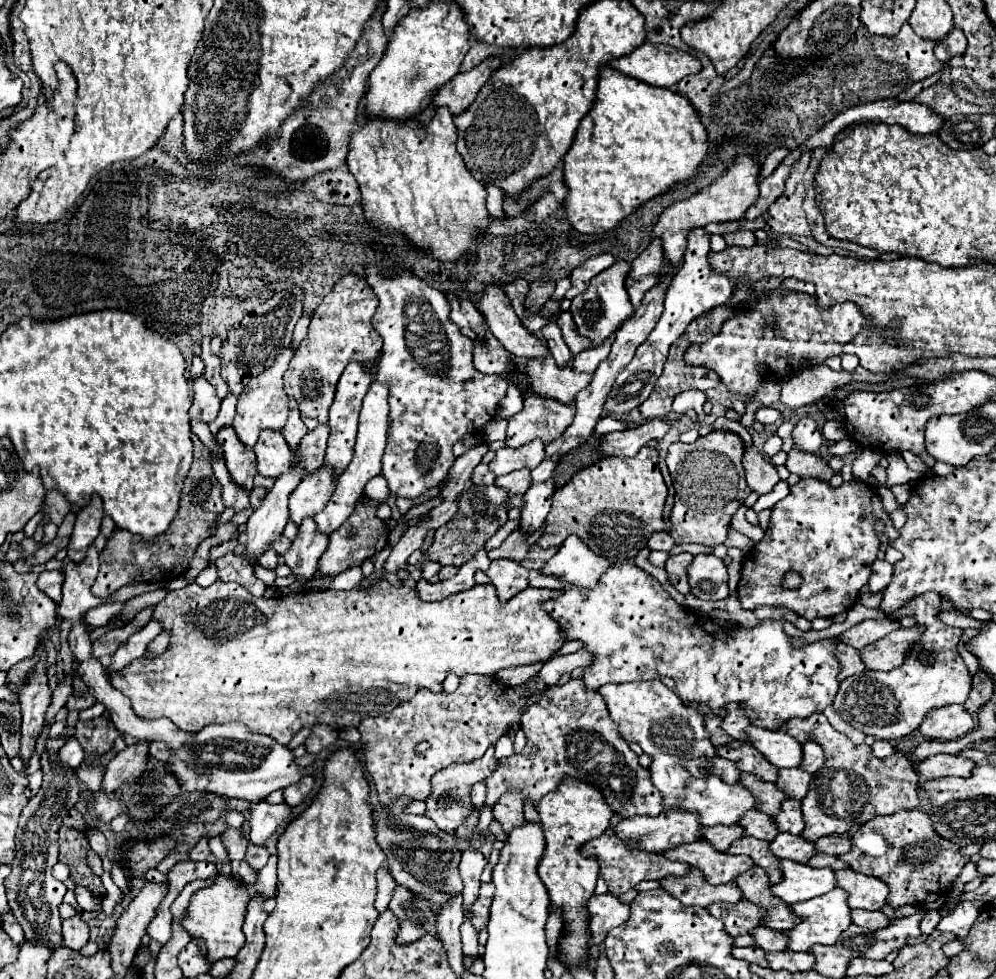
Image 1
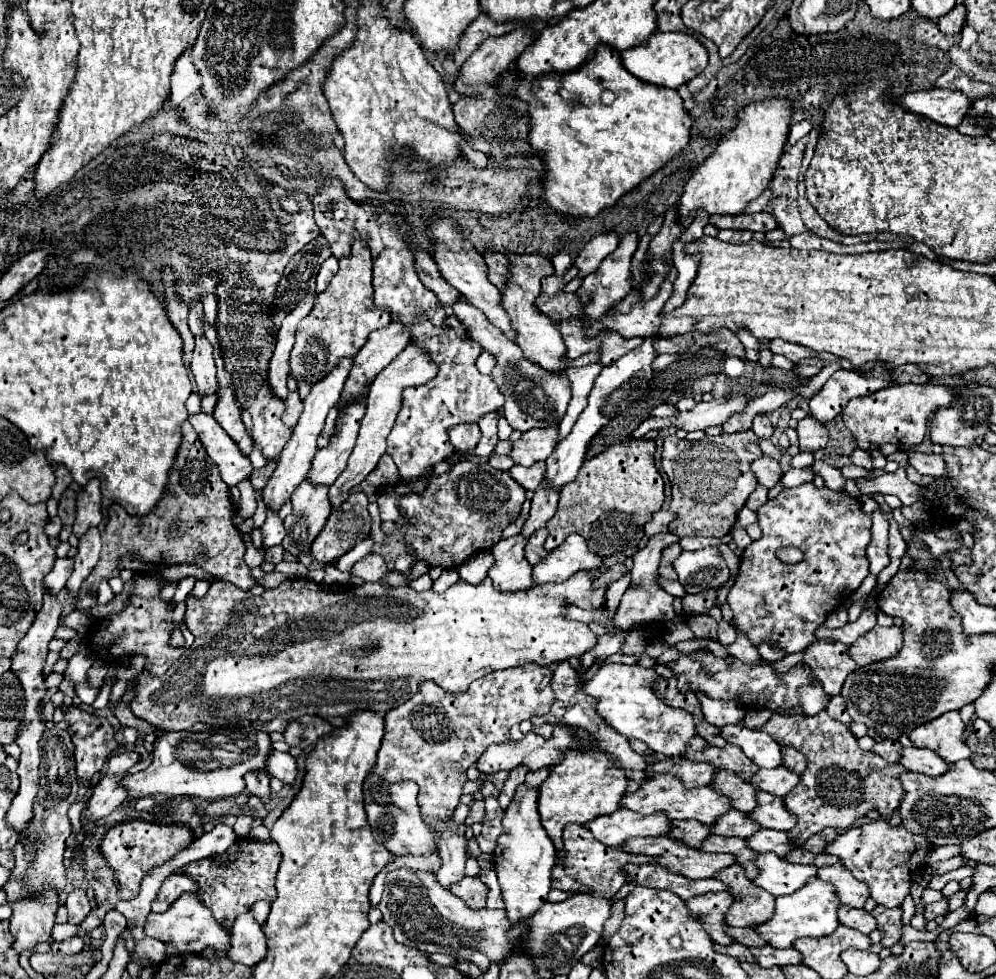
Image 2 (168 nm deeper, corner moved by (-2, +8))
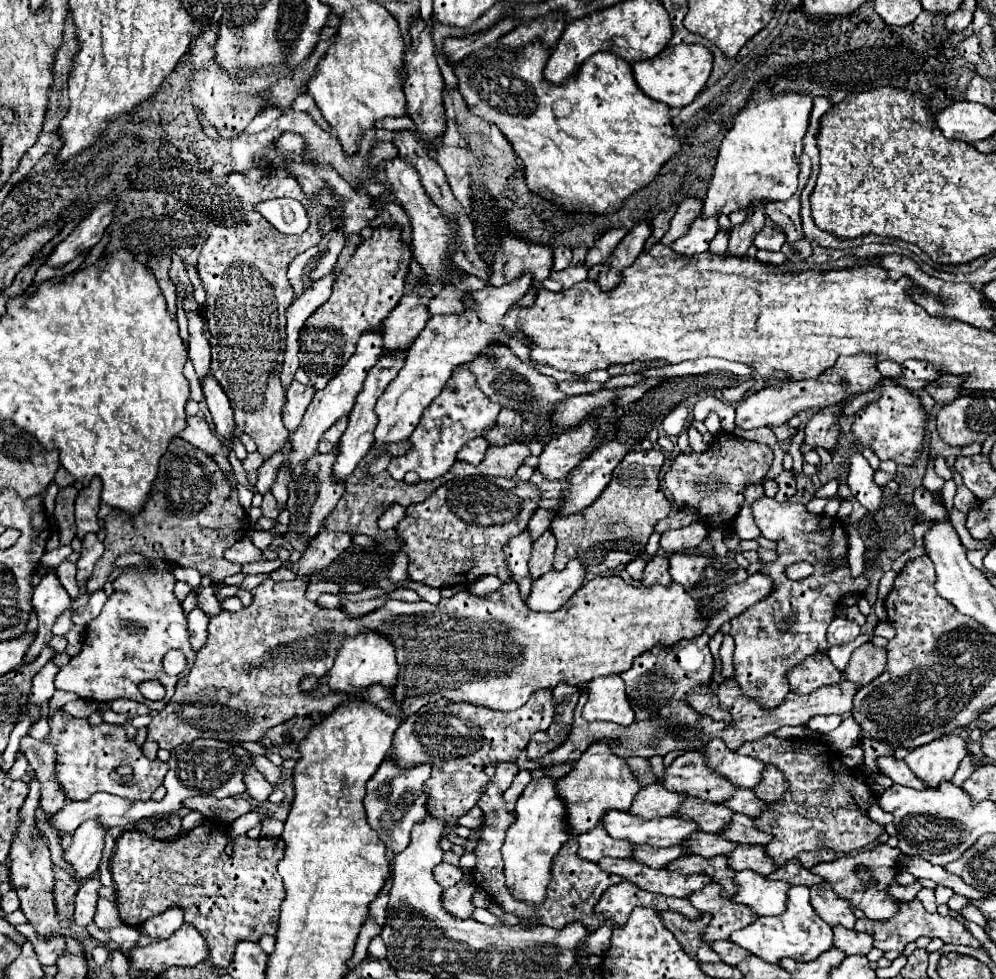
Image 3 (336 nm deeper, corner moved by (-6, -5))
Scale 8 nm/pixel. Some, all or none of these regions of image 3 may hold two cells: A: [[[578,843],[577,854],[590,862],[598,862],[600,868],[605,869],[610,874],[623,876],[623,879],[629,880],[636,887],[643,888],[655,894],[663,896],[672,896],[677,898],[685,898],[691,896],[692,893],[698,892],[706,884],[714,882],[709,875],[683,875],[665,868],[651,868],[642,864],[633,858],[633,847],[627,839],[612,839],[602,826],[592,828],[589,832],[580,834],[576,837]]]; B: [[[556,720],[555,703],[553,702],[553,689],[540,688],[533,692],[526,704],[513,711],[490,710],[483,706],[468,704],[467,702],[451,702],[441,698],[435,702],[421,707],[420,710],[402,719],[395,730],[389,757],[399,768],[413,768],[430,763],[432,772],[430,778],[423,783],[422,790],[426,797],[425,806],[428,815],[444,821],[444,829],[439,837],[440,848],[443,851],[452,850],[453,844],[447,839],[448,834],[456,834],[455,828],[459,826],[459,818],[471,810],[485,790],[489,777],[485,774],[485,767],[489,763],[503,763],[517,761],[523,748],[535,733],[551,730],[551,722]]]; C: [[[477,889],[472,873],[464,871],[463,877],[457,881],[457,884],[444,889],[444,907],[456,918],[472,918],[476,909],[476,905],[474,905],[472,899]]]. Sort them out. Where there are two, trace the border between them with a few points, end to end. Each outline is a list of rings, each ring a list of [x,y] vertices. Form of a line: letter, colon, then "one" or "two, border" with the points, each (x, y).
A: two, border (632, 857), (606, 856), (598, 863)
B: one
C: one

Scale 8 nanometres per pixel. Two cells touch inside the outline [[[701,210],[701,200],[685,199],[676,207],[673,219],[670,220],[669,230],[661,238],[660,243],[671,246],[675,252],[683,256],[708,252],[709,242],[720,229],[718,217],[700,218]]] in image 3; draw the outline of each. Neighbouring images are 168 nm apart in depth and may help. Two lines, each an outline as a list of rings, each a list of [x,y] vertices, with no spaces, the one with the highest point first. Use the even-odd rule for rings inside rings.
[[[696,198],[685,199],[682,204],[676,207],[673,219],[670,220],[669,230],[661,238],[660,243],[671,246],[675,240],[685,236],[691,227],[693,220],[700,217],[702,201]]]
[[[718,217],[695,218],[685,236],[675,240],[671,248],[683,256],[708,252],[709,242],[713,240],[718,230],[720,230]]]

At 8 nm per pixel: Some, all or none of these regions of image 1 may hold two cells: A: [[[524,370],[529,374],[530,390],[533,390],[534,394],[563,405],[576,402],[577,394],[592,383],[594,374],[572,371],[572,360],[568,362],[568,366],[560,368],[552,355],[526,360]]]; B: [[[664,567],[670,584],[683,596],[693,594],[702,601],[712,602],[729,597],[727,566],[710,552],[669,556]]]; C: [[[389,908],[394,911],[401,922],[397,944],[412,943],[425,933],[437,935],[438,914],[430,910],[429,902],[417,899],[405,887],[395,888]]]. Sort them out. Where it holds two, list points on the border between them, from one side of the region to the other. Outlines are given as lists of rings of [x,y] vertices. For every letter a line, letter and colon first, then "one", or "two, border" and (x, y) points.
A: one
B: two, border (694, 556), (687, 567), (690, 593)
C: one

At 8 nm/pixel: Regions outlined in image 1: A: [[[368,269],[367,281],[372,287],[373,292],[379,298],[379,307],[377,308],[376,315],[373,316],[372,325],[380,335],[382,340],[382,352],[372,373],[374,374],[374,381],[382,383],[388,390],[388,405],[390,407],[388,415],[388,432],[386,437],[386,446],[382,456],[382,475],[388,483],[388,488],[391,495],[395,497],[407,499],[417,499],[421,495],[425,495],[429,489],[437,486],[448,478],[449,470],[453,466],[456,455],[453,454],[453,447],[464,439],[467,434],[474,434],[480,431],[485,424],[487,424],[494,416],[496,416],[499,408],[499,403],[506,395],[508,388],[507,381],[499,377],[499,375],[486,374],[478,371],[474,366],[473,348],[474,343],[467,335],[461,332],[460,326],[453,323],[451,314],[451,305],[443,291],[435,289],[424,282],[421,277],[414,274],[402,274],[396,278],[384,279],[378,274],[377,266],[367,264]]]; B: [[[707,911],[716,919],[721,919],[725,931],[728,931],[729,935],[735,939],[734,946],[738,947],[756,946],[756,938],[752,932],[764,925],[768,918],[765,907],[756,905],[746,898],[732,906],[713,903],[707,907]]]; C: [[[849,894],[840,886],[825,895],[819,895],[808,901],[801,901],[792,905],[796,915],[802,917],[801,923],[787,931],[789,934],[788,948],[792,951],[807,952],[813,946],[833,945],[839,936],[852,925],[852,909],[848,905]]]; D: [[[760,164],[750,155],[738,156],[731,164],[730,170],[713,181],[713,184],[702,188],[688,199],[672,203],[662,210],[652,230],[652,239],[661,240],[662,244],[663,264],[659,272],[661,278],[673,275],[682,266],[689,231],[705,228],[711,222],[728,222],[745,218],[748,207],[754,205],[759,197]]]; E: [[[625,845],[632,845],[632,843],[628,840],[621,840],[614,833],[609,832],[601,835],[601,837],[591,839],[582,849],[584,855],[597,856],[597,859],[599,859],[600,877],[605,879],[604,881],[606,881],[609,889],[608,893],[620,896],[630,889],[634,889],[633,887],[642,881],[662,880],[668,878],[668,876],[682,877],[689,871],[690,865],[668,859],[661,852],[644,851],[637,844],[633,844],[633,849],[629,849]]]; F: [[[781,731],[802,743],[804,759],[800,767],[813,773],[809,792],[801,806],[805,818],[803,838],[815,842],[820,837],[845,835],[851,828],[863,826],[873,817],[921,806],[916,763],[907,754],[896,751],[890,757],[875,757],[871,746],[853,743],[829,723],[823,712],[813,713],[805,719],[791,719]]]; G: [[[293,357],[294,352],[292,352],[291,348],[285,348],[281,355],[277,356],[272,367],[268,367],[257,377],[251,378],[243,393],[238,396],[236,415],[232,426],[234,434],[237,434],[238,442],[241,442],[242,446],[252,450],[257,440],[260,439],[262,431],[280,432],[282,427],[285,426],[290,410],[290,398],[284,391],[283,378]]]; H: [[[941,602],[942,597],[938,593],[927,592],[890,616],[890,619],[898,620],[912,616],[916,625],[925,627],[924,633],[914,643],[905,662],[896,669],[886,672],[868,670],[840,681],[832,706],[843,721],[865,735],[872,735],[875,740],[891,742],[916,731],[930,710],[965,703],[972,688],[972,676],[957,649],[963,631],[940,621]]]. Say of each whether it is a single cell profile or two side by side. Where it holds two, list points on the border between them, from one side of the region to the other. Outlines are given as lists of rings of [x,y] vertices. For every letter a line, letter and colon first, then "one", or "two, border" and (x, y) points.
A: one
B: one
C: one
D: one
E: one
F: two, border (802, 743), (811, 737), (824, 750), (825, 762), (813, 774)
G: one
H: one

